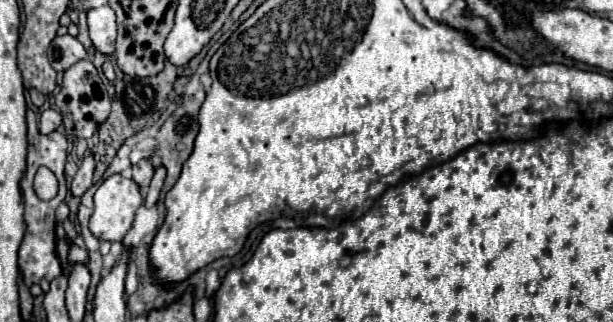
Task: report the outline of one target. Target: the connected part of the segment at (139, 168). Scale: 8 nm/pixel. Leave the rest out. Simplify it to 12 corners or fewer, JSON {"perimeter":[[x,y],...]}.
{"perimeter":[[150,160],[132,166],[132,180],[146,190],[154,168]]}

